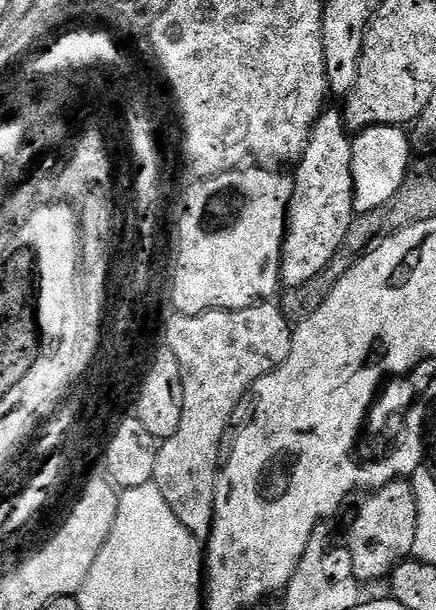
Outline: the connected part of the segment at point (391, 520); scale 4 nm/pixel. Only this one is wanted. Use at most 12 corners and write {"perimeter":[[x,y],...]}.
{"perimeter":[[410,479],[388,480],[345,539],[361,582],[390,577],[417,542]]}

